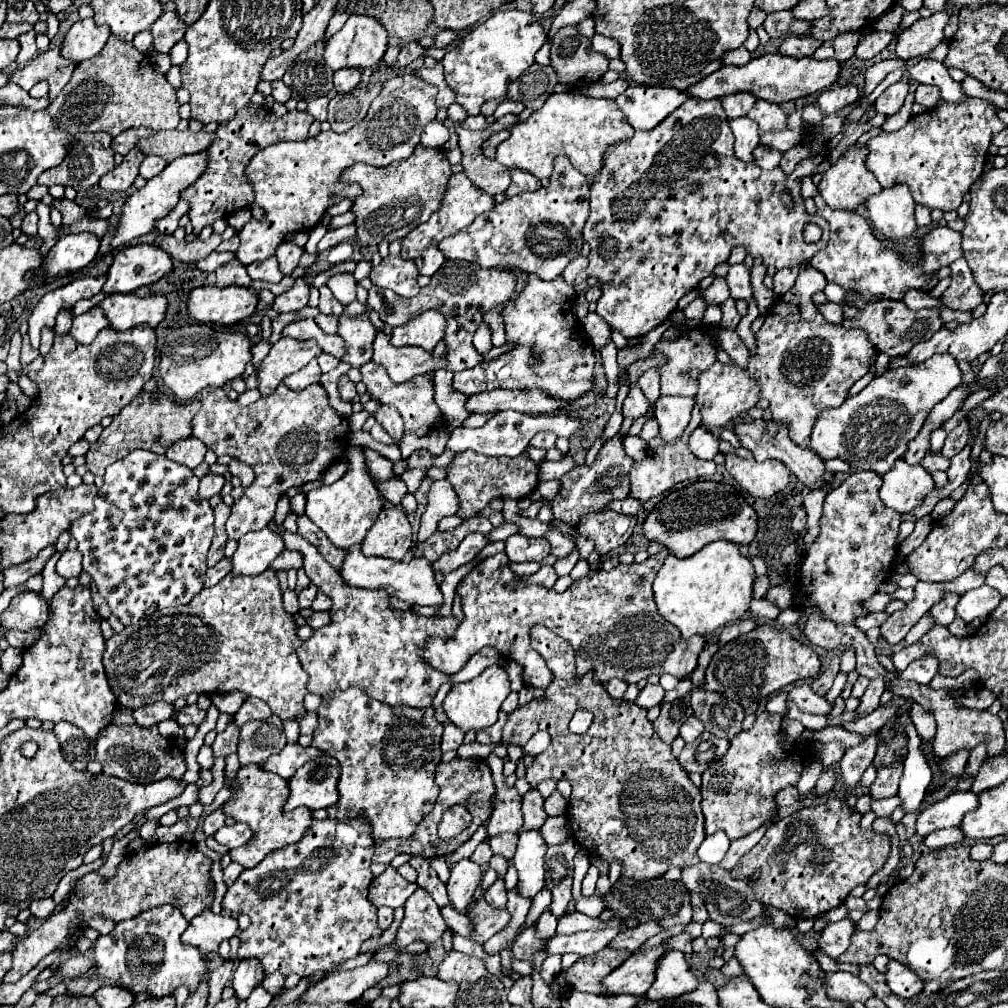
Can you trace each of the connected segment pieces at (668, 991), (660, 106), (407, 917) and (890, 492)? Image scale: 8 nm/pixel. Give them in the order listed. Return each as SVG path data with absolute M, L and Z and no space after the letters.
M668 950L656 962L656 978L646 996L650 1000L674 998L684 992L692 992L698 986L698 980L690 972L684 954L680 950Z
M636 84L630 86L624 94L620 94L616 98L616 104L634 130L652 130L686 98L688 94L676 88Z
M418 888L404 904L404 920L398 928L396 942L400 946L408 946L414 940L424 940L428 944L434 944L442 940L446 932L454 936L454 932L442 922L442 916L438 914L438 906L434 898L428 894L428 890Z
M904 458L896 460L892 470L886 472L882 480L880 500L884 506L900 514L912 512L934 490L932 476L920 464L912 466Z

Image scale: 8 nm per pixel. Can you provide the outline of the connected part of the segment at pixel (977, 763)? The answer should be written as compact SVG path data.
M979 744L970 751L970 756L963 774L964 779L975 777L987 756L985 744Z

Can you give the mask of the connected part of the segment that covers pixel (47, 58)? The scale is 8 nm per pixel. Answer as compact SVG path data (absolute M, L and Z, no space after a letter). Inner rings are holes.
M62 46L48 48L46 52L38 54L34 60L30 60L28 66L14 70L8 80L22 84L22 86L32 86L32 84L46 80L50 84L48 100L54 100L58 96L58 92L66 86L66 82L72 78L74 68L78 66L74 60L64 58L60 50L62 50Z

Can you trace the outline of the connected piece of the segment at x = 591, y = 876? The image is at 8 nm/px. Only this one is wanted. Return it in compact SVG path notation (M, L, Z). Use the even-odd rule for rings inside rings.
M590 864L588 874L584 876L584 882L582 882L582 894L584 896L592 896L596 892L596 880L598 880L598 868L594 864Z

